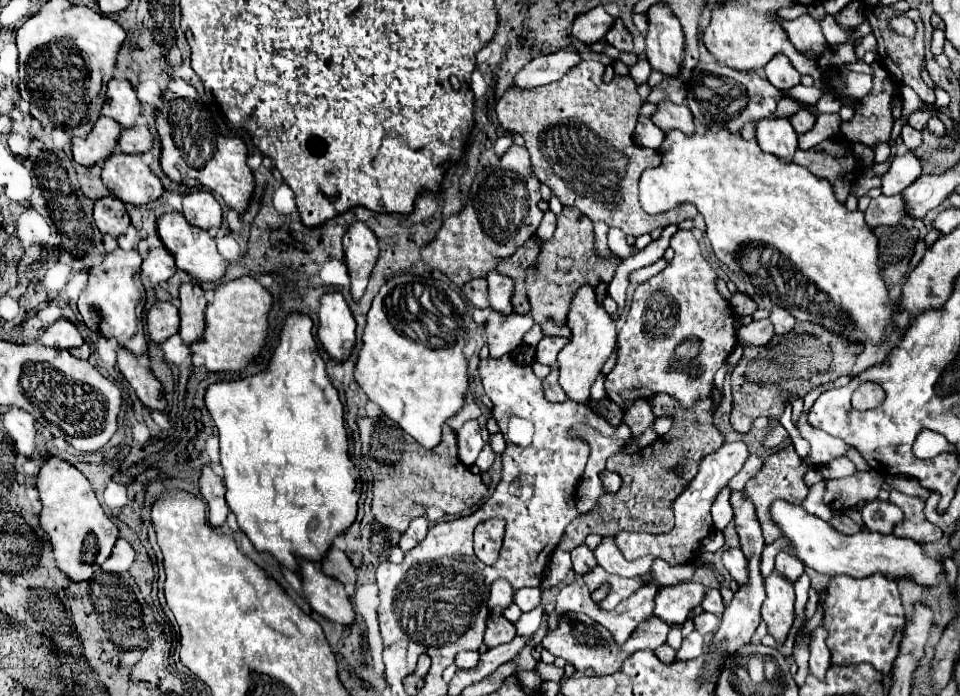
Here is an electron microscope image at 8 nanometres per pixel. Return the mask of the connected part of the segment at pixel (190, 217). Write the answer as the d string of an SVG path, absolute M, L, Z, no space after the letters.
M206 190L188 192L182 196L182 204L184 204L182 214L192 226L198 226L204 230L220 228L222 208L210 192L206 192Z

